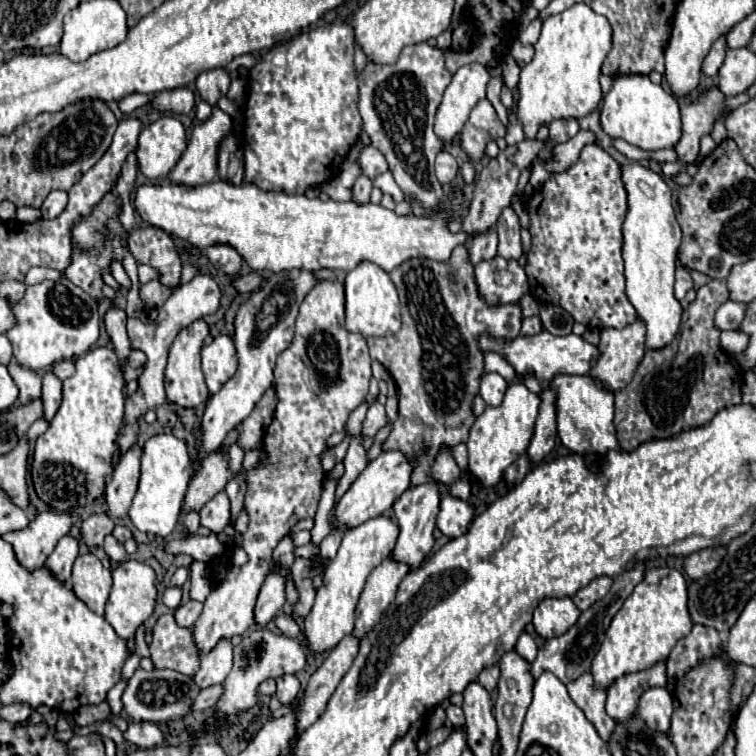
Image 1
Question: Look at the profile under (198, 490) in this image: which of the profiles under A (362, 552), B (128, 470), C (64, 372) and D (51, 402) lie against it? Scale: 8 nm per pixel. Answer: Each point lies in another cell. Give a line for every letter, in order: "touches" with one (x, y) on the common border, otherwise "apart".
A: apart
B: apart
C: apart
D: apart

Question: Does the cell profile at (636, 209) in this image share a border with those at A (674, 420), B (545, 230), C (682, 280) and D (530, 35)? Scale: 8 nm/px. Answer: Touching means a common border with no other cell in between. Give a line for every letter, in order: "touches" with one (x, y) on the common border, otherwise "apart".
A: touches (673, 337)
B: touches (622, 244)
C: touches (673, 286)
D: apart

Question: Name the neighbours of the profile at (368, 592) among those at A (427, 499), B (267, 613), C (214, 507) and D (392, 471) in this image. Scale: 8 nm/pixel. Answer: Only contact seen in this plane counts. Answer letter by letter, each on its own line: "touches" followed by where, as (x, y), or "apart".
A: touches (400, 562)
B: apart
C: apart
D: apart

